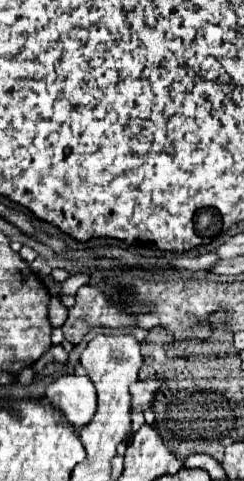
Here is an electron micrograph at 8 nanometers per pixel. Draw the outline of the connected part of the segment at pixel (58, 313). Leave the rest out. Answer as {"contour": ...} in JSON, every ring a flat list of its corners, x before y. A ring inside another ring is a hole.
{"contour":[[50,295,50,305,48,305,48,319,54,327,60,327,66,321,68,309,60,303,58,295]]}

